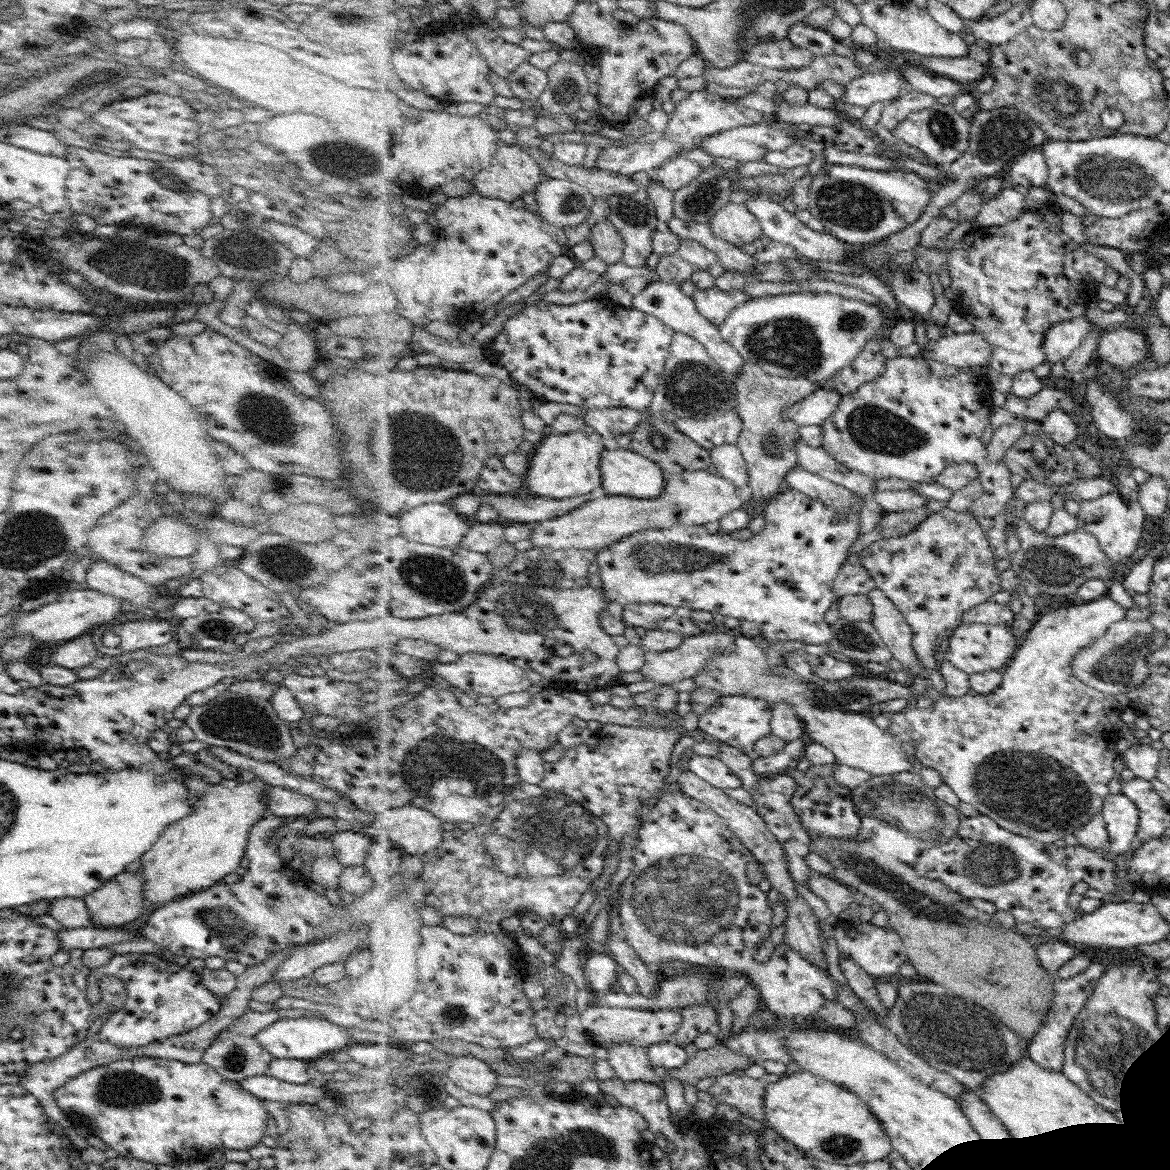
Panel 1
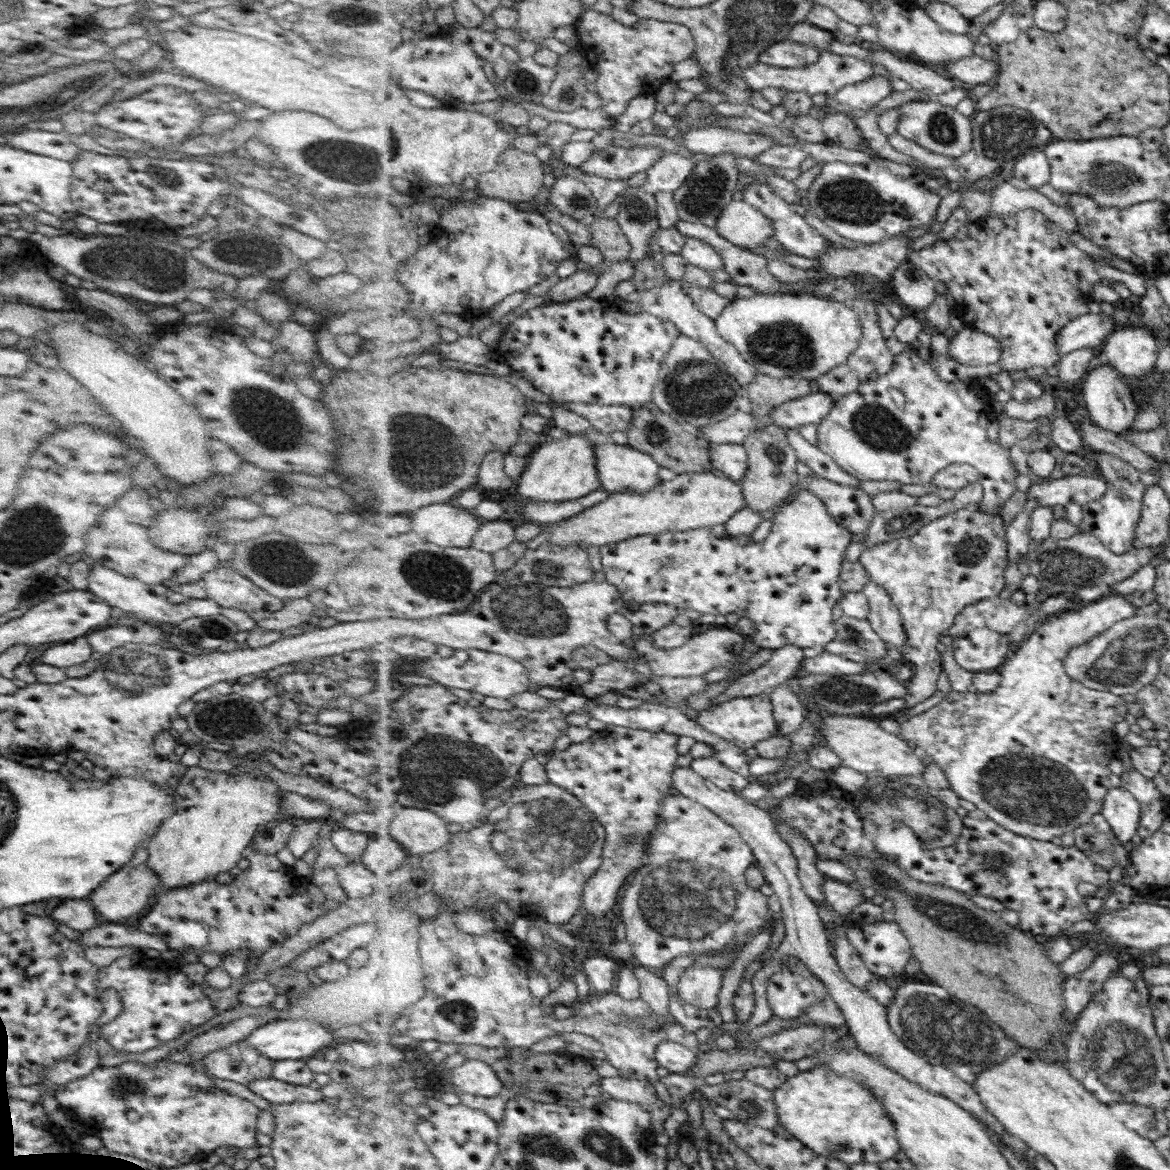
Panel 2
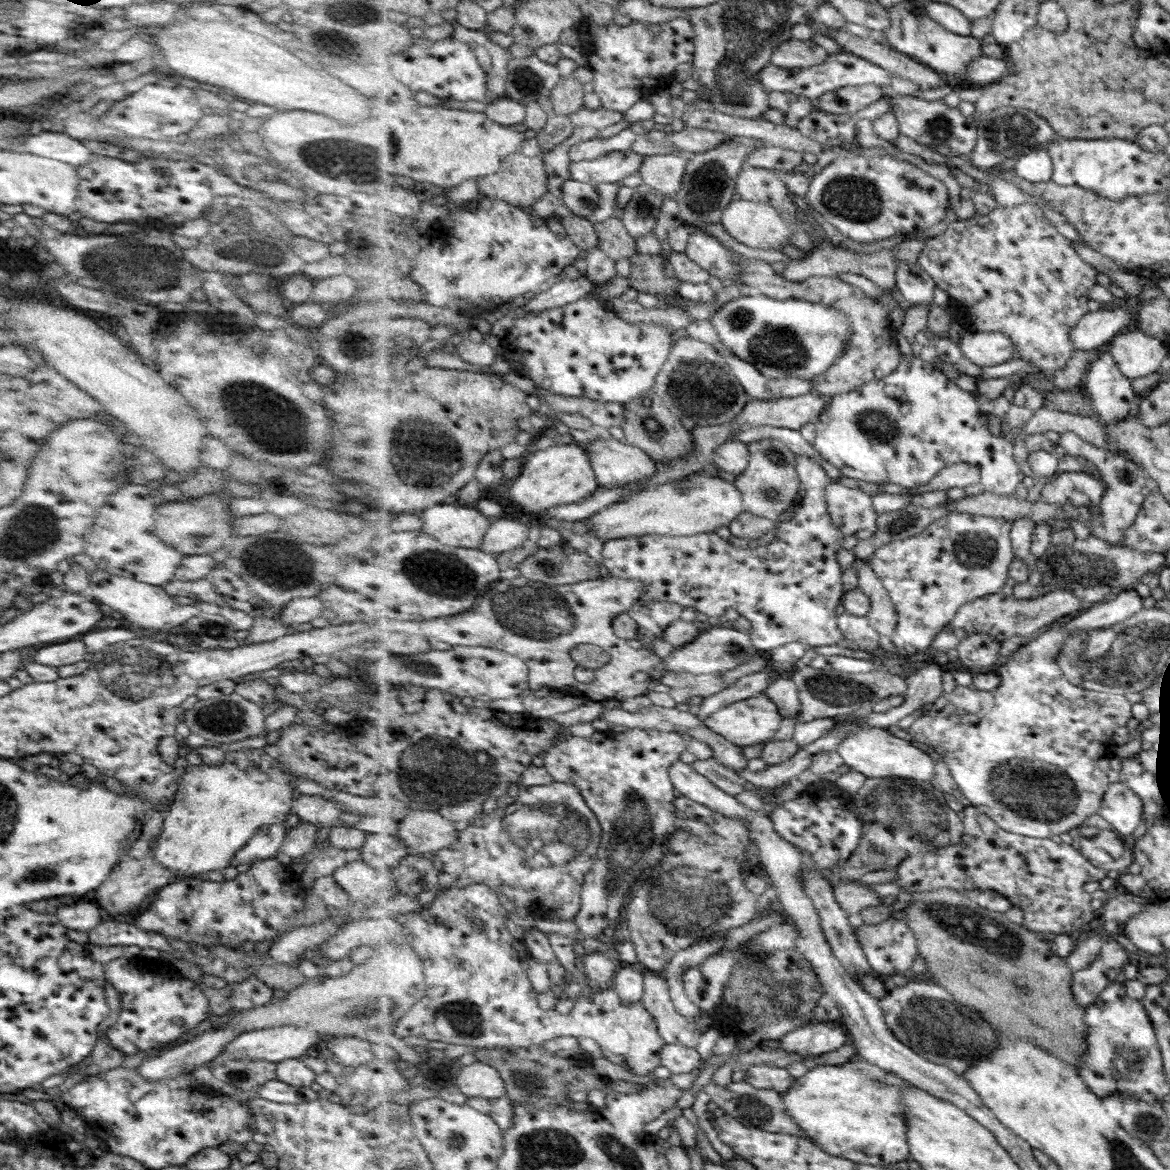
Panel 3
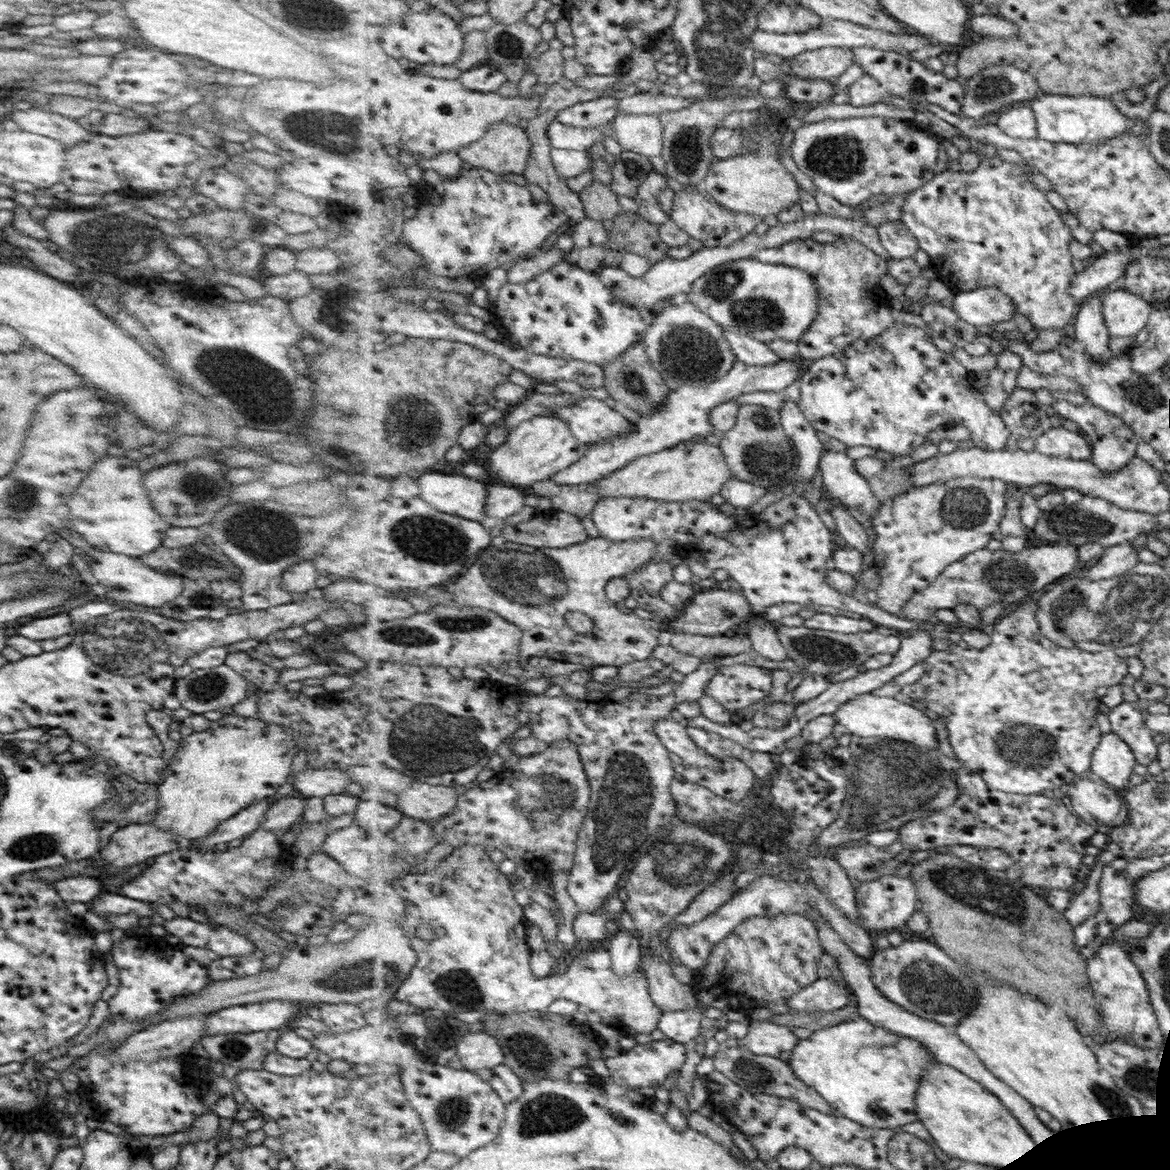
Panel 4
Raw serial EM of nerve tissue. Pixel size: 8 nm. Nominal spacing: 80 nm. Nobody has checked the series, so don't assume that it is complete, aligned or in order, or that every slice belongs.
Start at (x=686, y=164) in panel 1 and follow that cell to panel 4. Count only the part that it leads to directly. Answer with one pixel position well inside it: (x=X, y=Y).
(x=641, y=134)

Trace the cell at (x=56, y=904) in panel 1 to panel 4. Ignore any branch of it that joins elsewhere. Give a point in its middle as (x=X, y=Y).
(x=83, y=890)

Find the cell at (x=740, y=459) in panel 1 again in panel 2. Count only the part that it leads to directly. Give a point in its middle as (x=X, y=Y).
(x=732, y=459)

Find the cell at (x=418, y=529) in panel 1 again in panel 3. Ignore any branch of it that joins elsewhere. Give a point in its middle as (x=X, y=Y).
(x=458, y=526)

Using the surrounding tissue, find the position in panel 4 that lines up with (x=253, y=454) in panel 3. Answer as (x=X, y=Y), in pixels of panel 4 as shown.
(x=239, y=425)

